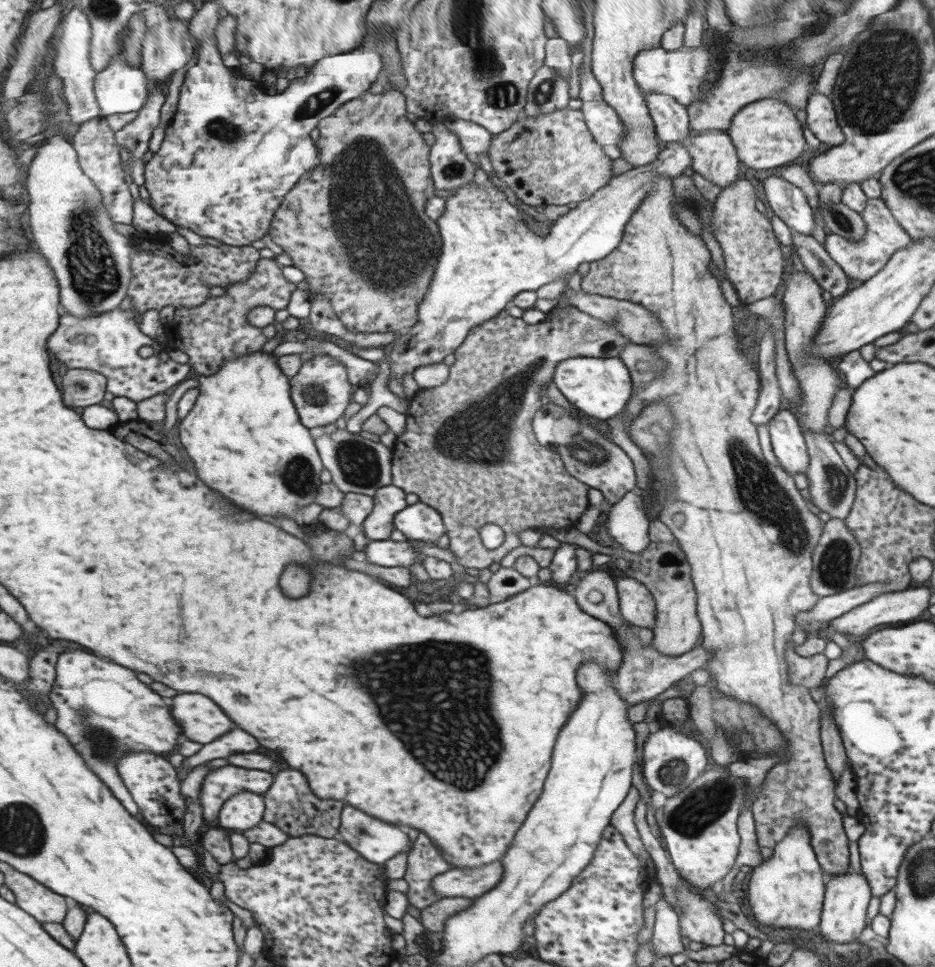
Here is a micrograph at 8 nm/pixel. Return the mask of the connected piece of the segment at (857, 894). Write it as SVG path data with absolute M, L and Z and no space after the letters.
M851 869L845 874L830 874L825 875L826 891L824 895L824 903L822 910L822 927L819 928L820 936L828 942L836 942L837 944L847 944L854 940L859 942L859 934L865 926L865 912L867 910L867 902L871 895L870 886L867 885L866 877L862 873L849 873Z

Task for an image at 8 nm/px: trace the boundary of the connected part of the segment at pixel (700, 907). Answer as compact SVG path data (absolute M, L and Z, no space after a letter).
M683 887L675 892L676 904L683 912L678 916L680 936L685 936L693 942L701 942L705 947L719 946L724 932L718 912L711 903L696 893L691 893Z

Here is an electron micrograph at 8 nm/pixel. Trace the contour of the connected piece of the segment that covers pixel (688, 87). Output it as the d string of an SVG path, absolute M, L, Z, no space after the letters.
M702 45L680 46L675 50L652 48L639 50L633 57L632 77L641 93L659 93L672 96L685 108L695 99L704 95L704 90L710 85L705 82L705 74L709 70L709 54Z

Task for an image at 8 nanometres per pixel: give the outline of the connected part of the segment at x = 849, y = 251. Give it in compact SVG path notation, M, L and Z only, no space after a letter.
M880 198L867 199L866 208L860 215L866 224L866 234L861 240L847 240L846 237L831 233L825 235L822 246L849 280L863 283L877 274L895 251L909 246L910 236L899 226Z

